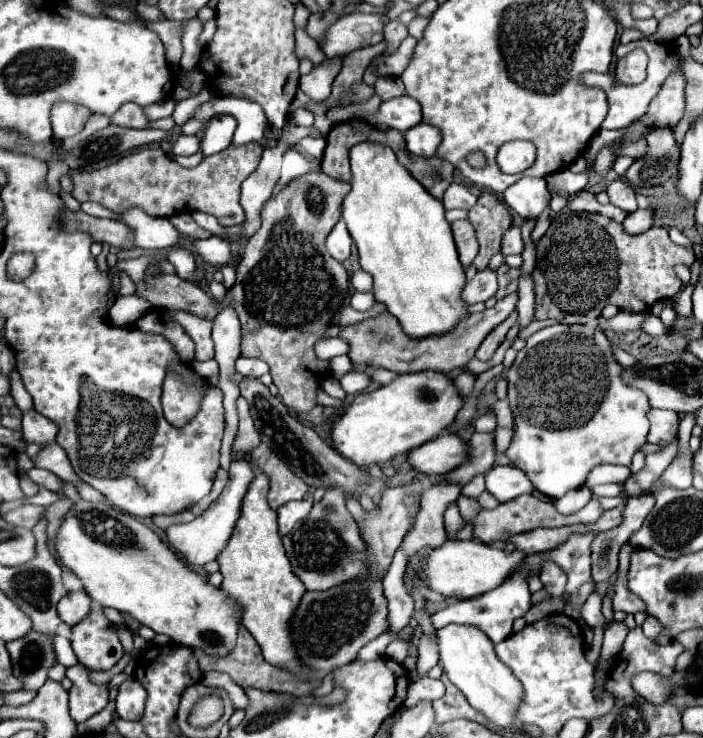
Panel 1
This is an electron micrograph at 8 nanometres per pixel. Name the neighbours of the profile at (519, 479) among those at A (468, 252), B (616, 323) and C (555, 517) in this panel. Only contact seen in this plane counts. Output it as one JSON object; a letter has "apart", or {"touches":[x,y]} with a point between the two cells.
{"A":"apart","B":"apart","C":{"touches":[516,496]}}

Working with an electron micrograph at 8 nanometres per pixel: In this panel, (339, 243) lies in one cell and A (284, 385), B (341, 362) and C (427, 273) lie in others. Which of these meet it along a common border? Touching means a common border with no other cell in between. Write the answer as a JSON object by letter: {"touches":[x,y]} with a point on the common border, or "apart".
{"A":{"touches":[325,243]},"B":"apart","C":{"touches":[348,230]}}

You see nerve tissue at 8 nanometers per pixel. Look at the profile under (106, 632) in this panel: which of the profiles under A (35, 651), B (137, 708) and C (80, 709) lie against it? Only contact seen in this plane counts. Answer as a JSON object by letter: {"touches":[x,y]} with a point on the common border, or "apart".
{"A":"apart","B":"apart","C":{"touches":[84,665]}}

